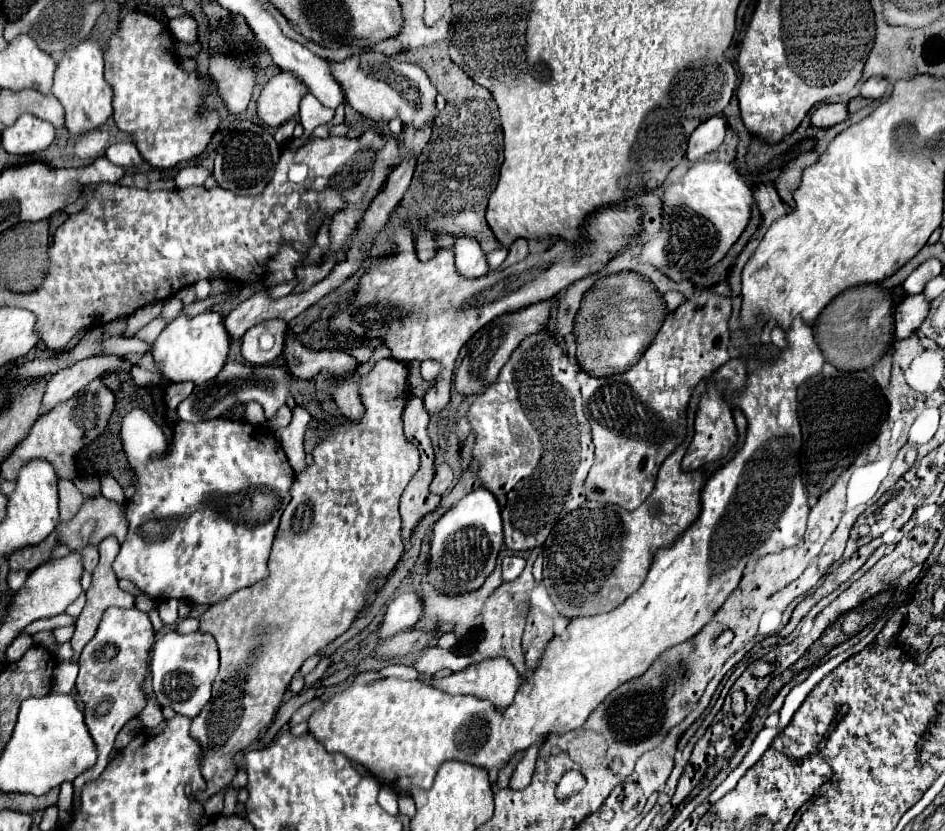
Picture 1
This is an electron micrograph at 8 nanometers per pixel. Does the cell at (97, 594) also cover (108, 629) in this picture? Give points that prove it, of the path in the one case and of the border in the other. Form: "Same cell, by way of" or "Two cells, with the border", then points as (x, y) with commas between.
Two cells, with the border (76, 662), (83, 648), (96, 634), (103, 614), (109, 608), (129, 609), (135, 607)

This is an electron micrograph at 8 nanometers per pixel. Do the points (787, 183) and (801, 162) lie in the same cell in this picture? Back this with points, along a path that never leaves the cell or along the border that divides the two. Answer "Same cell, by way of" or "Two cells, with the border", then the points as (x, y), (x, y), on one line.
Same cell, by way of (793, 172)

